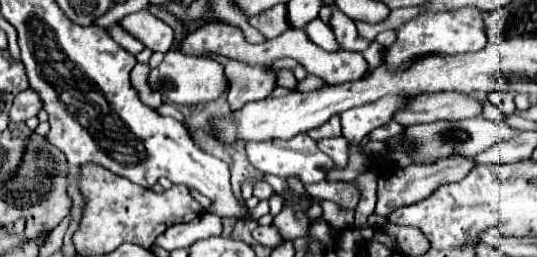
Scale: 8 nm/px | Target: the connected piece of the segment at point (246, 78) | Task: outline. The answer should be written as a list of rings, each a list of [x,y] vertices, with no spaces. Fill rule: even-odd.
[[[212,55],[210,59],[218,61],[224,67],[224,75],[228,79],[230,111],[238,111],[250,101],[266,99],[276,87],[274,73],[264,67],[246,65],[242,61],[226,59],[222,55]]]

